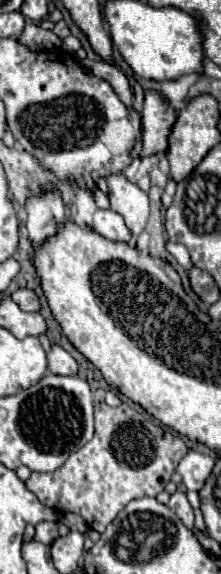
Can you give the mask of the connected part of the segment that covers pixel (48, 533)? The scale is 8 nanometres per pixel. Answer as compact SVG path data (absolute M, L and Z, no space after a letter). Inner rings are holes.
M54 522L36 524L36 540L44 544L52 544L54 542Z

